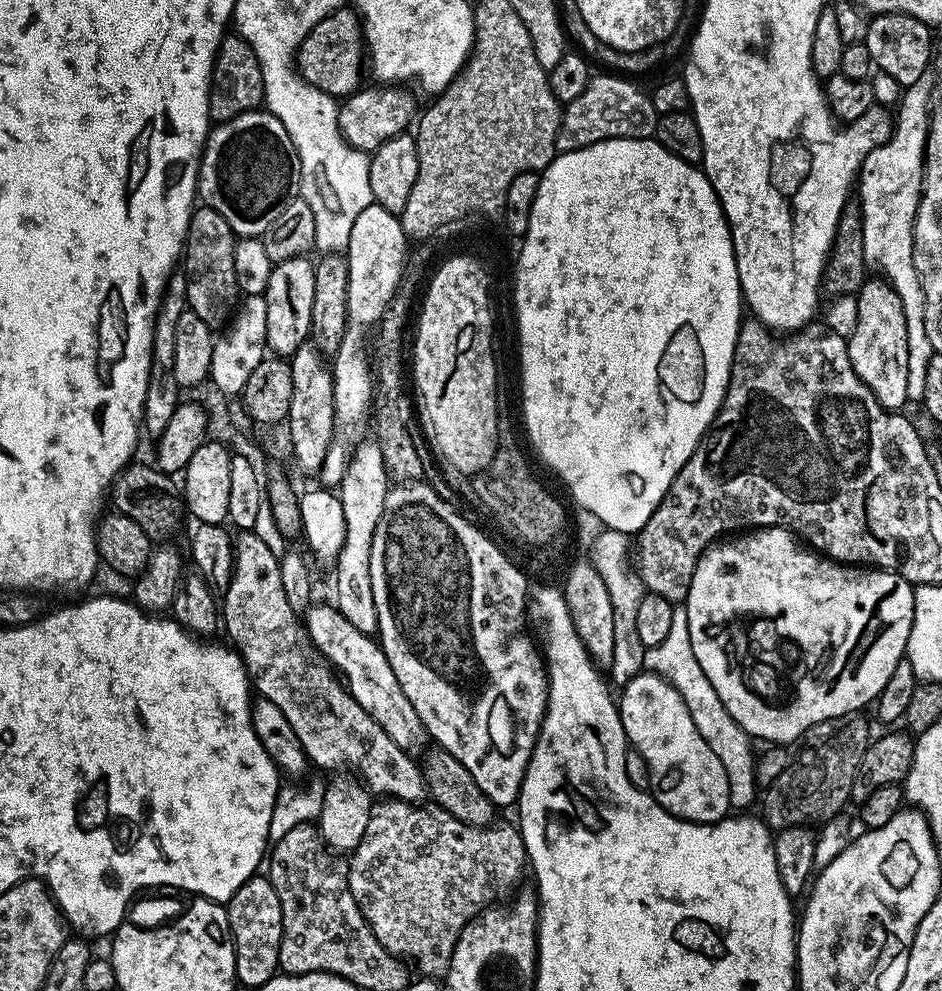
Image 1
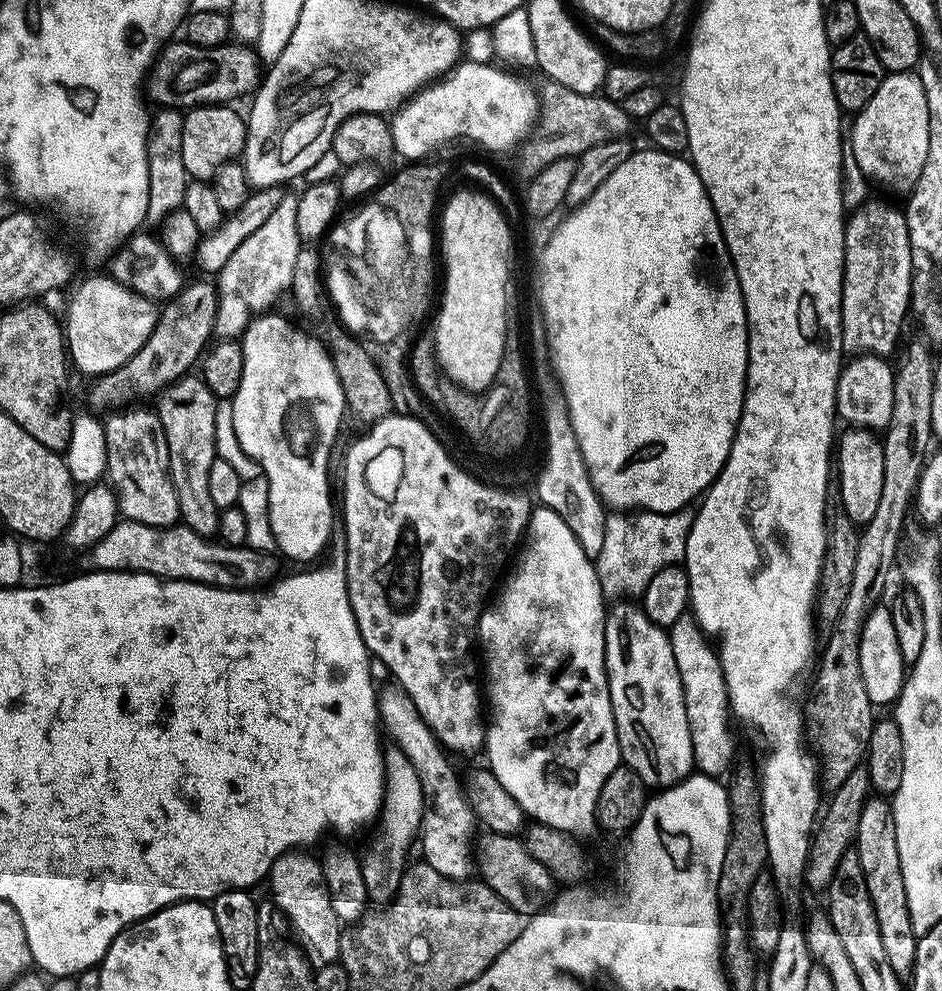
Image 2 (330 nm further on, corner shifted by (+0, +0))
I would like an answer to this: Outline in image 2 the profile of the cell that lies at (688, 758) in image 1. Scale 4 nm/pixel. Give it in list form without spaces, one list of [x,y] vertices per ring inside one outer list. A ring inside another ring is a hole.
[[[620,602],[615,605],[616,608],[611,609],[610,615],[604,621],[604,667],[608,669],[608,689],[610,690],[610,698],[612,699],[612,713],[614,714],[614,722],[616,723],[616,733],[618,734],[618,742],[620,743],[620,759],[629,768],[633,768],[638,774],[638,778],[642,778],[642,782],[647,784],[652,790],[667,790],[676,787],[681,780],[687,780],[694,772],[694,761],[692,758],[692,739],[690,738],[690,726],[686,718],[686,706],[684,705],[684,691],[682,690],[682,682],[678,674],[678,666],[674,662],[674,650],[669,633],[665,629],[660,628],[657,624],[652,624],[646,618],[646,614],[639,607],[631,608],[631,603]]]

